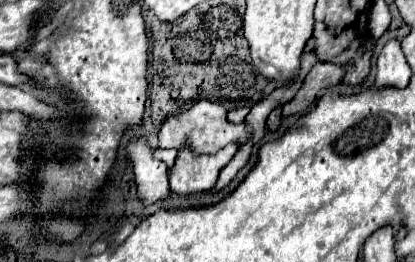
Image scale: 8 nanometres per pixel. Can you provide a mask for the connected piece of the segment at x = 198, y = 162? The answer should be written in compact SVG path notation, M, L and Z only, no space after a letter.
M236 143L226 145L226 149L220 149L220 153L212 155L194 155L192 151L178 149L178 157L174 165L168 169L170 189L174 193L198 193L208 191L216 185L220 169L234 157Z

